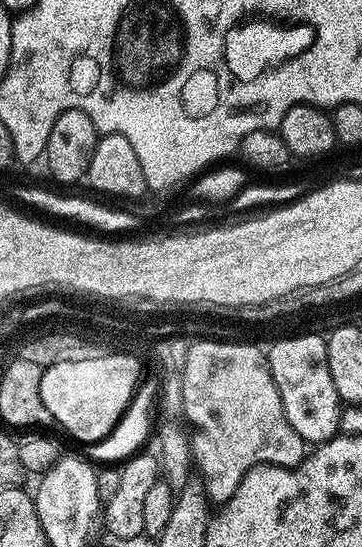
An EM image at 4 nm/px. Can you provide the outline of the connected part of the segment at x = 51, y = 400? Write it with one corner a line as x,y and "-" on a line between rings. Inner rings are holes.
103,352
94,360
53,363
45,367
40,380
40,398
52,412
55,423
63,426
83,444
99,442
113,431
134,398
143,377
143,363
127,352

